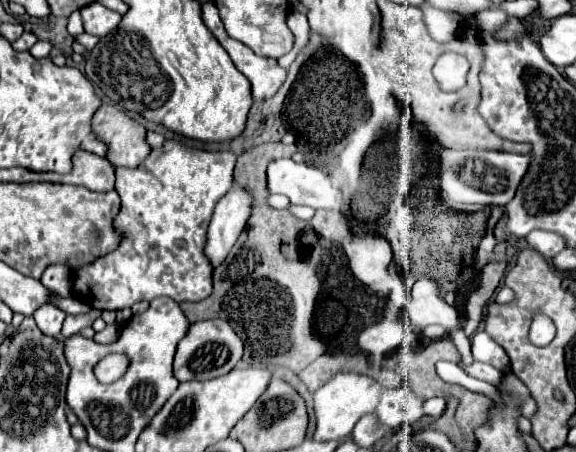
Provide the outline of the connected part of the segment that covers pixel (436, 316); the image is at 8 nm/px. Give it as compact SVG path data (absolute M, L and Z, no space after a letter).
M419 279L413 285L405 311L409 313L415 333L421 333L433 323L443 325L461 353L463 364L473 363L470 340L461 327L459 312L439 297L439 285L433 279Z

